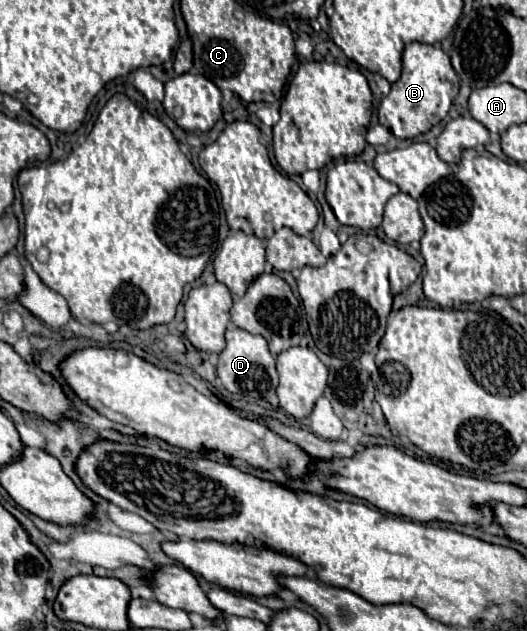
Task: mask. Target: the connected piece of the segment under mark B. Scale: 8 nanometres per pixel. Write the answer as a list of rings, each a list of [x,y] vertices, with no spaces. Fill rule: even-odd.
[[[410,42],[402,55],[402,76],[392,84],[390,94],[378,107],[378,121],[390,128],[398,138],[414,138],[436,126],[450,110],[458,94],[458,76],[450,64],[450,56],[436,46]]]

